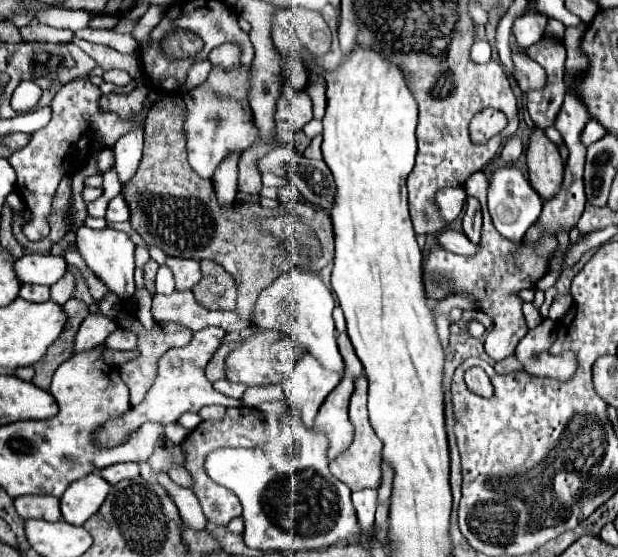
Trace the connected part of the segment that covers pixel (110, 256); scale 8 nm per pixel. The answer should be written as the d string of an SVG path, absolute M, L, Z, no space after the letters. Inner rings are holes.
M80 226L76 236L76 246L84 262L92 268L92 272L100 280L104 280L104 284L108 284L108 288L118 298L130 298L134 294L134 242L124 232L118 232L114 228L92 230L92 228Z

